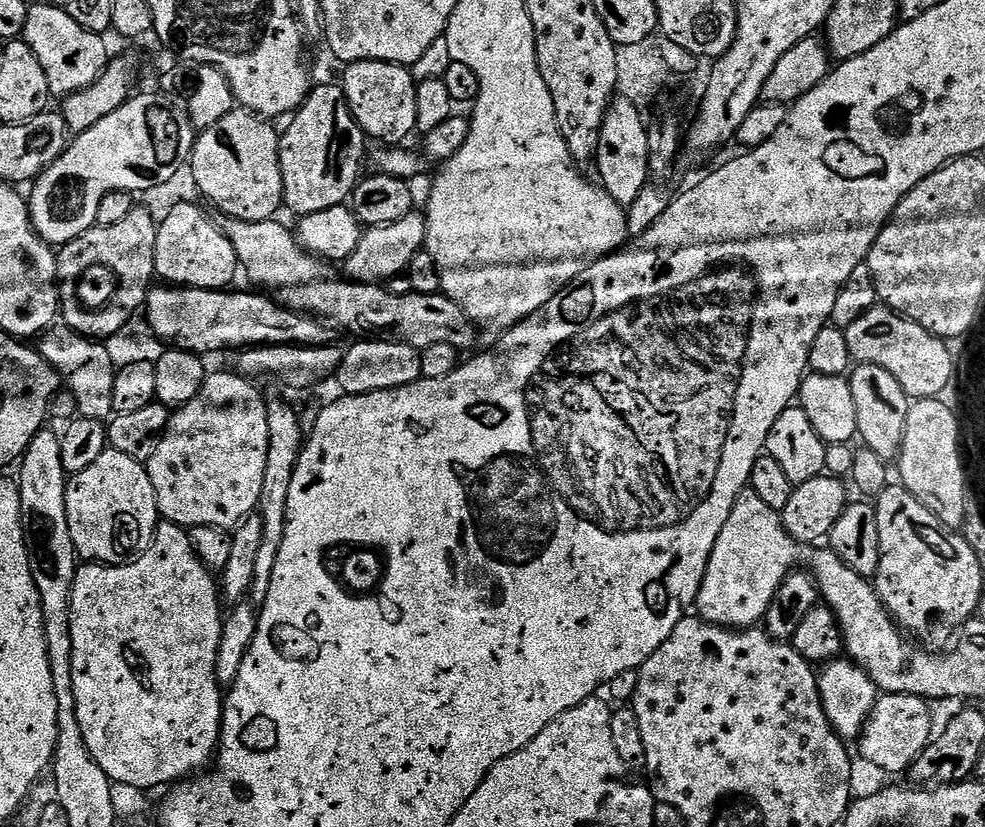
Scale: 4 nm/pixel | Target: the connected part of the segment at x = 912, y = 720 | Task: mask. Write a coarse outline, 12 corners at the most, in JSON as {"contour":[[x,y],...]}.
{"contour":[[881,695],[861,758],[907,773],[932,743],[933,705]]}

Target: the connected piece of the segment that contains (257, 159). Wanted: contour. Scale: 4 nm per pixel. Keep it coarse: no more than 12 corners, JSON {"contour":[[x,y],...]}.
{"contour":[[233,110],[192,146],[196,188],[224,216],[284,203],[280,132]]}

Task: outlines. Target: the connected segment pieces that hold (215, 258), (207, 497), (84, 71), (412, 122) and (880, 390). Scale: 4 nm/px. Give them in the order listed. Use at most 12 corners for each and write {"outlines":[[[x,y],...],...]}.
{"outlines":[[[176,204],[156,229],[156,274],[224,290],[236,251],[198,205]],[[205,375],[147,462],[160,515],[235,529],[260,507],[268,405]],[[33,3],[22,38],[52,96],[104,73],[110,51],[67,7]],[[403,64],[343,69],[350,110],[369,141],[416,132],[417,77]],[[882,366],[848,376],[863,447],[900,455],[910,401]]]}

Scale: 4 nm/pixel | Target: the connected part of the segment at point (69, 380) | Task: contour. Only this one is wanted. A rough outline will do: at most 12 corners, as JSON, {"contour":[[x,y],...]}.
{"contour":[[60,322],[39,354],[85,420],[113,415],[109,345]]}

